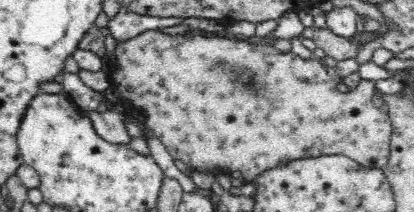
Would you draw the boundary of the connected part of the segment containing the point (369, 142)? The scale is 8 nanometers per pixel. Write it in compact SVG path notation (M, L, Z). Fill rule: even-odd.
M150 30L131 40L119 43L115 47L115 66L111 69L110 83L119 92L119 99L122 103L129 104L133 109L137 109L146 119L145 127L152 131L165 145L168 153L173 158L180 159L190 169L199 171L220 171L233 172L241 171L242 179L252 181L266 169L278 167L280 159L306 159L309 157L329 156L338 154L363 165L365 168L382 169L389 160L391 133L393 130L390 117L386 110L374 106L372 95L374 93L374 81L361 80L361 82L347 93L343 93L336 88L337 78L328 70L324 62L314 58L306 60L300 58L294 52L281 53L273 45L253 45L246 41L224 38L220 36L199 36L176 34L168 35L157 30Z

